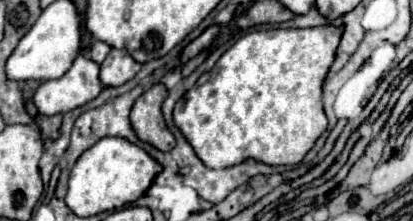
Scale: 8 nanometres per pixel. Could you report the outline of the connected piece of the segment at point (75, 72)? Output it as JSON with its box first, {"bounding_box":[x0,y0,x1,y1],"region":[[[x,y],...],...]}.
{"bounding_box":[33,54,103,116],"region":[[[79,54],[73,66],[61,78],[43,82],[37,88],[33,100],[41,114],[53,116],[71,112],[91,102],[99,96],[101,90],[103,84],[99,82],[99,66]]]}

